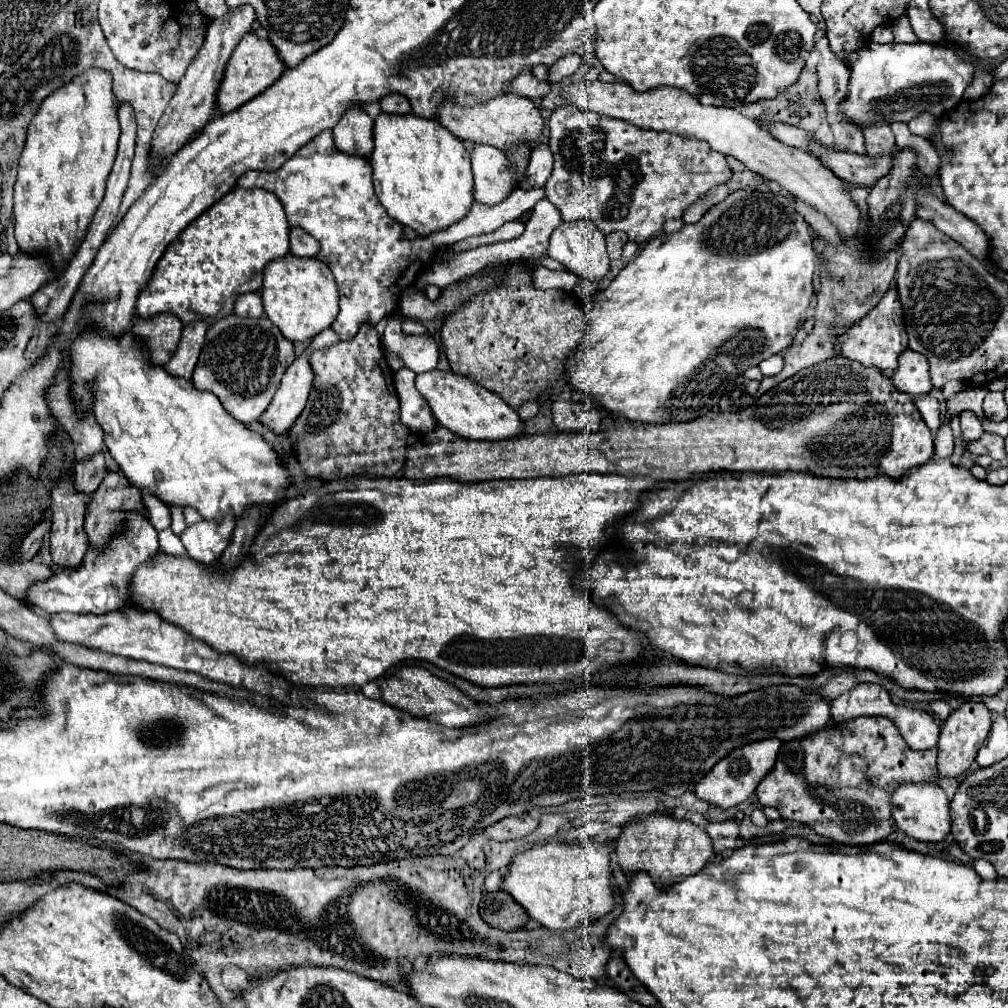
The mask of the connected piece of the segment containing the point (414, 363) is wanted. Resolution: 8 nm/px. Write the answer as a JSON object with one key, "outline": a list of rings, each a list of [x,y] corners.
{"outline":[[[388,321],[382,343],[386,353],[396,355],[404,363],[404,367],[412,369],[414,373],[432,371],[438,363],[438,345],[434,337],[406,335],[402,331],[402,325],[396,321]]]}

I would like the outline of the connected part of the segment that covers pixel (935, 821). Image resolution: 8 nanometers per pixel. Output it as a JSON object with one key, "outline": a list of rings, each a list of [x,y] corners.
{"outline":[[[910,783],[900,785],[892,793],[892,817],[896,821],[896,827],[904,831],[906,835],[926,841],[926,843],[940,843],[944,841],[952,831],[952,817],[950,817],[950,799],[946,797],[944,789],[932,783]]]}

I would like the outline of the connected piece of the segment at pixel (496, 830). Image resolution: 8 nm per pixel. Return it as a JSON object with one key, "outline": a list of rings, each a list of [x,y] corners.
{"outline":[[[530,813],[522,817],[506,817],[490,827],[484,829],[484,835],[494,839],[494,841],[510,841],[510,839],[520,839],[532,833],[538,827],[538,819],[532,817]]]}

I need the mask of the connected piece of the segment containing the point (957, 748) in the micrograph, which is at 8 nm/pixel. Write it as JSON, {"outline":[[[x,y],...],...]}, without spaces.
{"outline":[[[966,701],[960,709],[952,711],[944,721],[938,741],[938,771],[942,777],[962,777],[976,759],[980,745],[990,731],[990,711],[982,701]]]}

